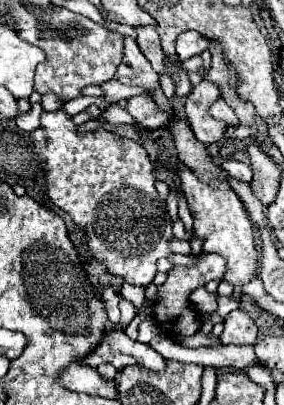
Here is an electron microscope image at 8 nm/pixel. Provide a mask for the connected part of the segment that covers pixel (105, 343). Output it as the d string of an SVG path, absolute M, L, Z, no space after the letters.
M117 325L115 329L109 329L105 333L105 339L85 359L85 363L91 367L99 367L101 363L111 363L117 371L123 371L129 365L139 365L139 367L145 367L147 371L161 373L165 369L167 361L163 359L163 355L159 355L149 345L139 343L139 341L131 341L123 333L123 327Z

